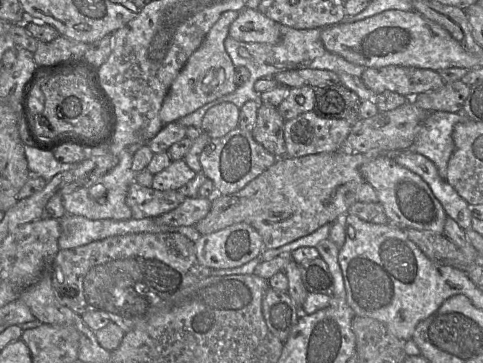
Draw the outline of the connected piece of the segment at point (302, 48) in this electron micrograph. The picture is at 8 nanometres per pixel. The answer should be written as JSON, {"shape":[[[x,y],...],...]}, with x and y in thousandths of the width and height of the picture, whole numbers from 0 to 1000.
{"shape":[[[582,66],[582,105],[578,116],[569,121],[501,116],[472,99],[464,113],[466,138],[487,185],[503,182],[516,193],[516,220],[501,237],[491,240],[484,253],[424,287],[400,311],[373,325],[364,336],[383,350],[402,347],[406,353],[416,353],[416,336],[424,311],[435,298],[462,281],[478,281],[493,298],[499,298],[511,278],[522,275],[532,278],[538,292],[542,284],[536,270],[538,259],[528,251],[528,226],[540,215],[567,215],[576,201],[611,190],[667,190],[689,196],[702,209],[704,229],[733,251],[749,278],[766,275],[776,284],[783,259],[762,245],[747,218],[747,207],[758,185],[727,174],[710,157],[681,143],[671,129],[665,110],[667,80],[669,77],[611,80]]]}

